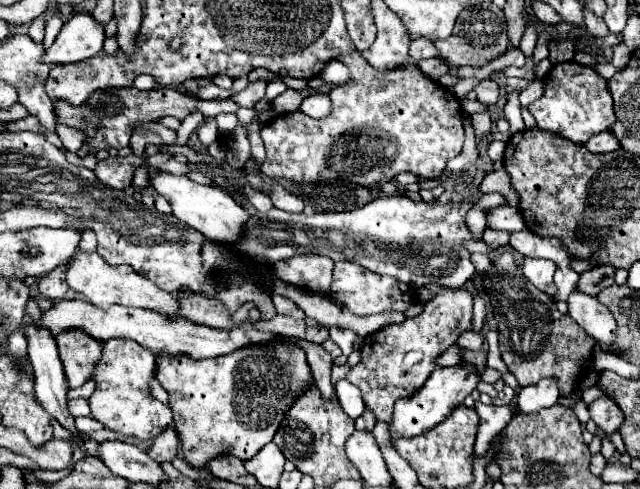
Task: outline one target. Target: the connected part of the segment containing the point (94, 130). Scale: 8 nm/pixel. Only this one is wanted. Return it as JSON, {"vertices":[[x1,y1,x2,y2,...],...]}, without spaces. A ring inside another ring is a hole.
{"vertices":[[124,87,124,89,104,89,94,91,88,101,82,105,70,105,68,101,56,101,56,115,60,115,60,123,82,129,88,135,88,143,94,149,110,149,110,147,126,147,130,143,132,135,132,123,138,121,158,121,166,115,172,115,176,119,184,119,194,109,200,109,206,117,216,117,218,113,236,113,236,103,232,99,218,99,218,101,202,101,194,99,188,93,180,93,170,87,152,89,152,91,138,91,136,87],[88,119,94,119,96,125,88,123]]}

